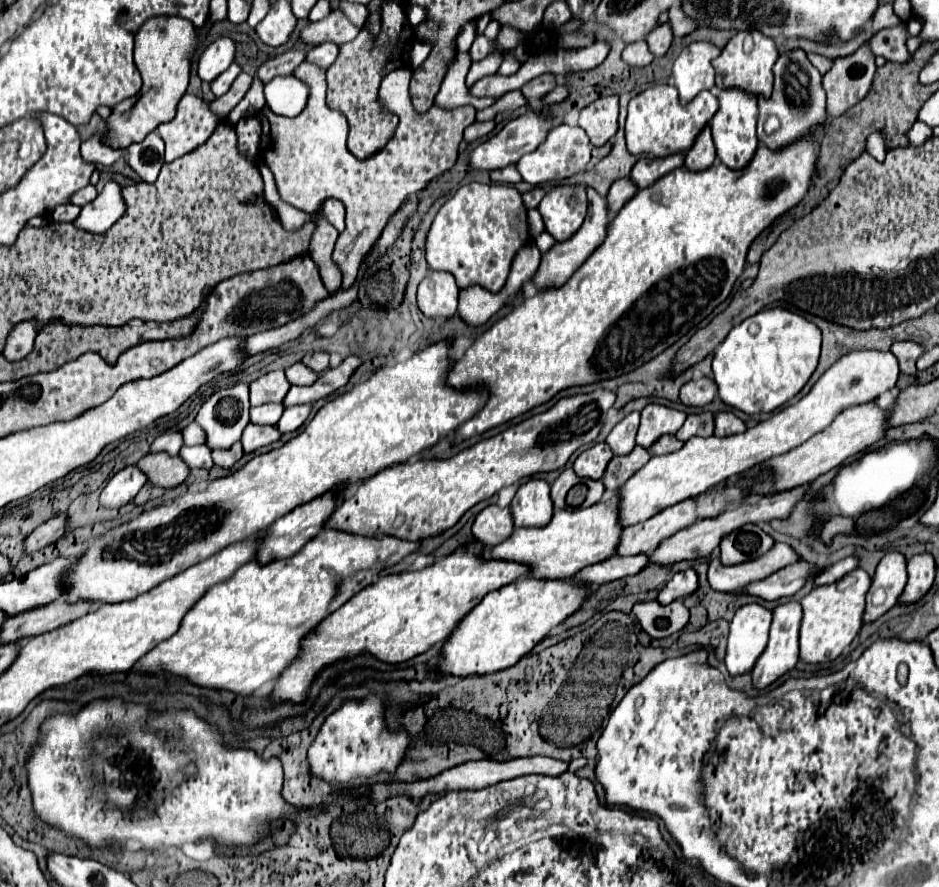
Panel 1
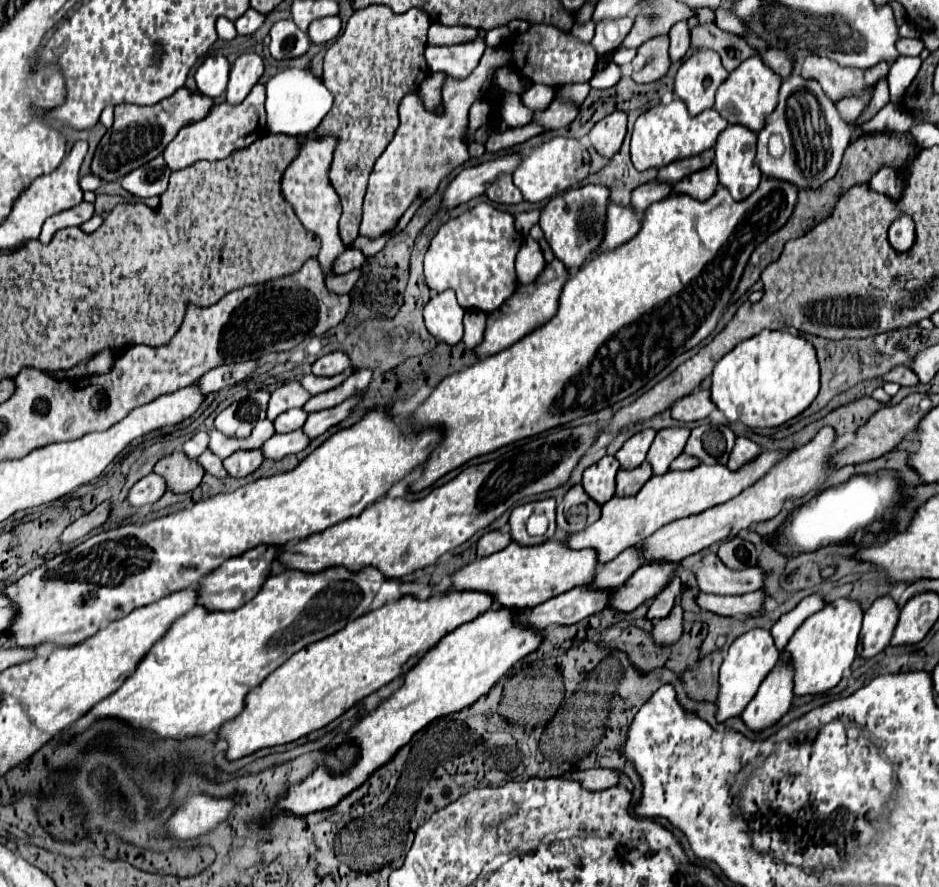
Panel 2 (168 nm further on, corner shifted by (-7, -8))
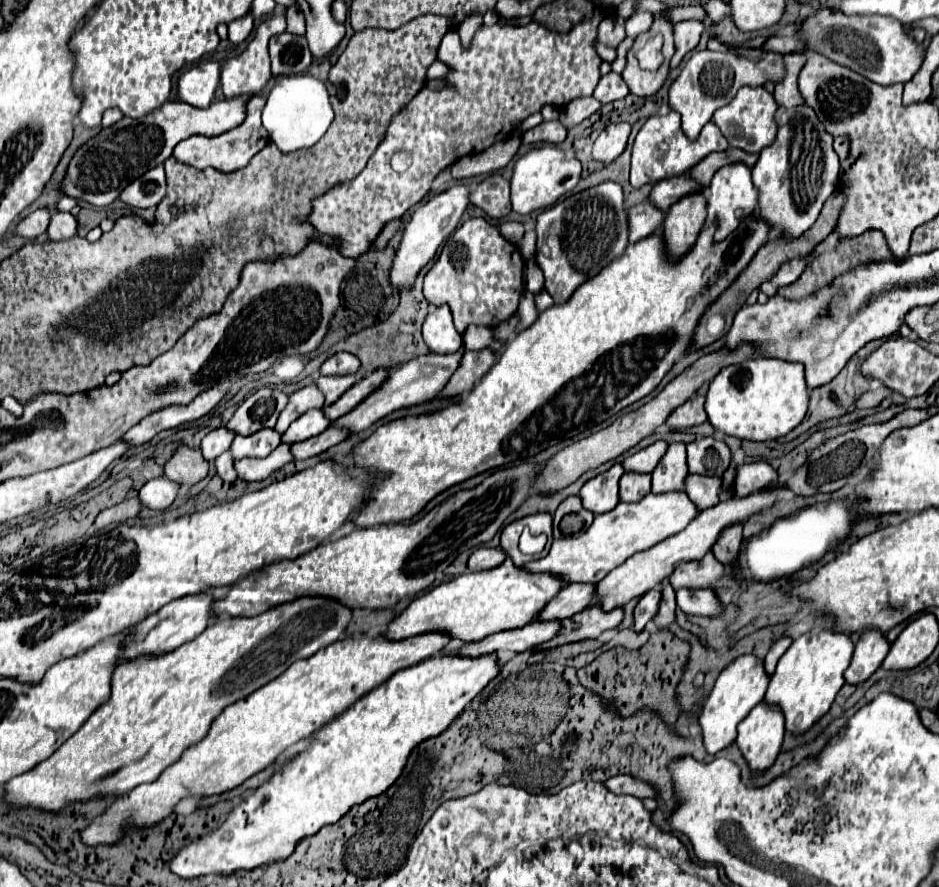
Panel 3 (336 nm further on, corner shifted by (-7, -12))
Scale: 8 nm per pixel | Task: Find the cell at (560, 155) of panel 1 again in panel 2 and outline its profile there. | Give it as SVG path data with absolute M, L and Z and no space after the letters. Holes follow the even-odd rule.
M554 137L542 145L538 145L512 173L514 185L522 191L524 201L538 203L544 199L550 199L552 195L566 191L572 185L578 185L586 175L590 167L590 155L586 147L578 139L568 137Z

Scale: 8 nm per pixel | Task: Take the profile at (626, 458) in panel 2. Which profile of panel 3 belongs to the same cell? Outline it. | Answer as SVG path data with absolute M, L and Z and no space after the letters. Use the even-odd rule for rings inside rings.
M656 441L648 447L640 449L638 453L630 455L628 459L624 459L622 467L626 471L634 471L634 473L652 473L652 469L656 467L656 461L660 461L666 447L668 447L666 441Z

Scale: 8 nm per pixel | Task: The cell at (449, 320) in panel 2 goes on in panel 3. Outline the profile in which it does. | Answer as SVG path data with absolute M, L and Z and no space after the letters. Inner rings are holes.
M448 305L436 307L436 311L428 313L422 335L432 353L456 353L462 347L462 337L452 323L452 311Z

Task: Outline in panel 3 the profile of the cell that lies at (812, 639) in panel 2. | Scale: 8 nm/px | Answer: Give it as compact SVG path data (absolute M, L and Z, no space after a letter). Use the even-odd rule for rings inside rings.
M822 629L820 633L800 635L788 651L780 657L776 671L770 679L766 701L782 707L786 717L786 729L792 733L806 731L816 719L820 719L832 705L838 689L846 683L844 671L850 665L854 653L854 641L848 633L832 629Z

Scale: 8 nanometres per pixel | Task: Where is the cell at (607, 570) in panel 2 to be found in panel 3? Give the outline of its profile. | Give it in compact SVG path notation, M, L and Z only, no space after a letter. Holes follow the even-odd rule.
M596 583L566 585L540 613L538 619L568 619L596 599Z

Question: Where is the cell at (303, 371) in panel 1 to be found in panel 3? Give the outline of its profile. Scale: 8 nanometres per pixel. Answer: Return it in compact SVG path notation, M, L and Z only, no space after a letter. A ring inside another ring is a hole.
M346 375L346 377L318 377L316 379L316 385L324 393L328 405L332 401L336 401L354 383L356 383L356 375Z

